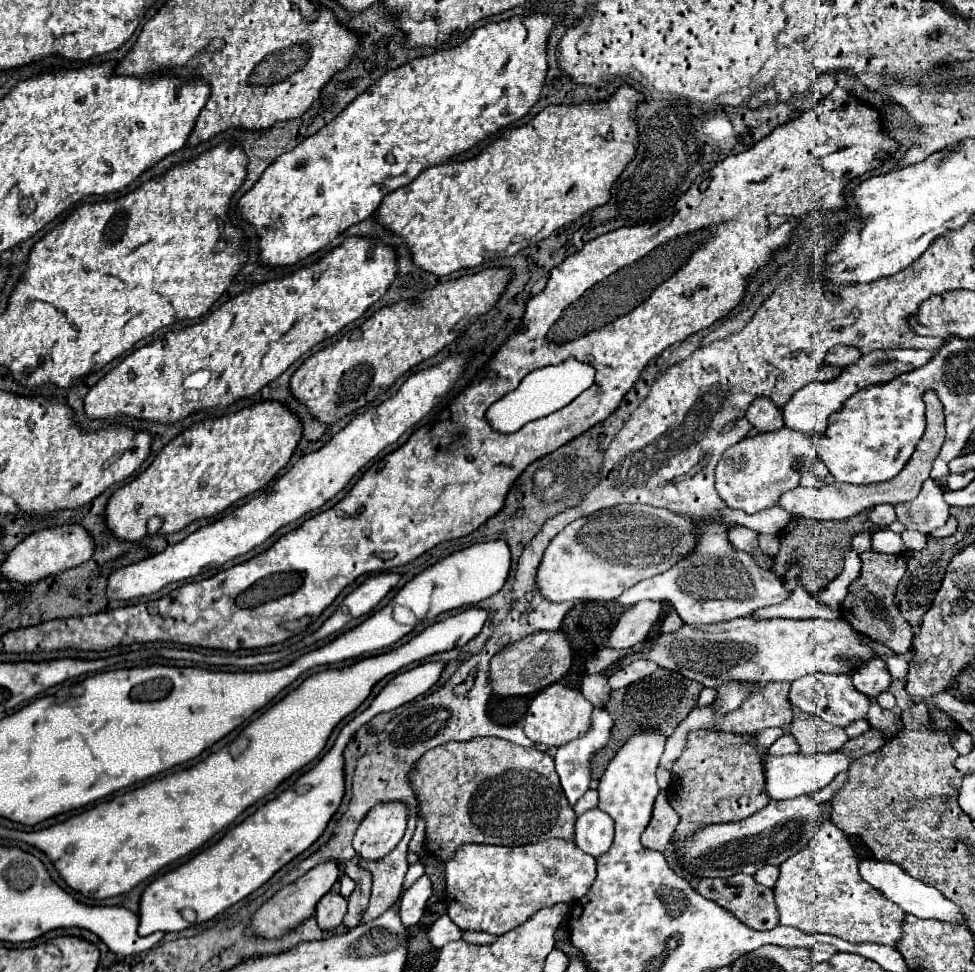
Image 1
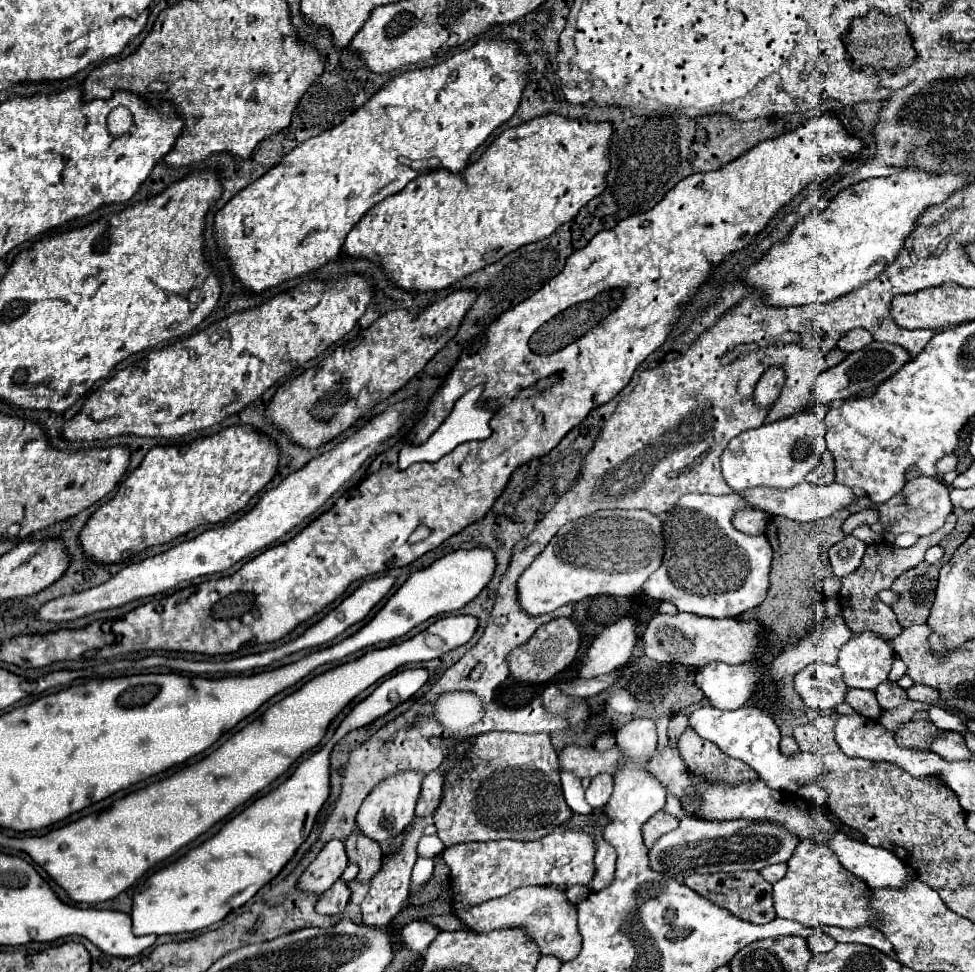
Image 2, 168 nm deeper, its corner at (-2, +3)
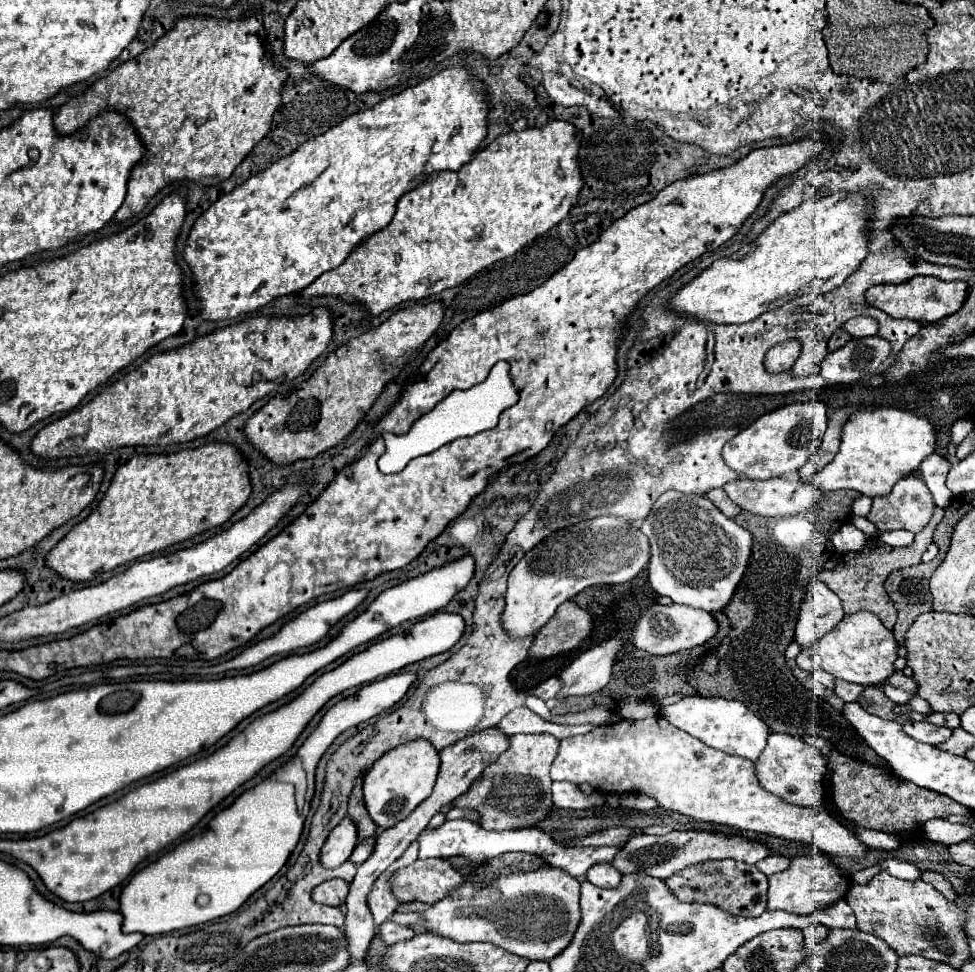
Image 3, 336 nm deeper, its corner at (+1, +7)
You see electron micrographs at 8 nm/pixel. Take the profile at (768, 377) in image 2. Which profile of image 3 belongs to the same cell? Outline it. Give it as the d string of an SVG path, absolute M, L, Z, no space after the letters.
M791 339L791 341L785 341L785 343L779 343L775 345L767 355L765 355L765 369L769 373L783 373L783 371L789 371L795 363L795 359L799 357L799 341Z

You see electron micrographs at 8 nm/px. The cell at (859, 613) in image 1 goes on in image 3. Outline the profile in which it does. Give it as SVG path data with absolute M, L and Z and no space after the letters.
M937 507L935 513L933 513L933 519L929 521L929 527L925 527L925 531L919 531L915 535L915 541L909 547L889 547L889 545L881 543L881 539L871 537L871 541L867 541L863 551L859 551L859 553L845 553L841 557L841 561L835 565L835 569L823 571L819 575L819 579L823 583L827 583L829 589L833 589L841 597L843 609L845 609L847 615L853 615L857 611L871 611L871 613L875 613L881 619L881 623L885 627L893 629L893 625L897 621L897 611L895 611L889 595L885 593L883 583L885 583L885 579L889 577L891 571L897 571L897 569L909 567L909 565L913 567L913 565L921 563L921 555L927 549L927 545L933 543L933 531L935 531L935 527L939 525L941 519L943 519L943 509Z

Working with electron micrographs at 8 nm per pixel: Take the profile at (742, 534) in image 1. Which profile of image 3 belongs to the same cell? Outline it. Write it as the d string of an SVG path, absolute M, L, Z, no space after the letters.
M713 489L713 491L707 491L707 497L709 499L713 499L713 503L721 509L721 513L723 515L727 515L727 517L737 517L739 513L741 513L741 507L737 505L737 503L733 503L727 495L725 495L725 491L723 489Z

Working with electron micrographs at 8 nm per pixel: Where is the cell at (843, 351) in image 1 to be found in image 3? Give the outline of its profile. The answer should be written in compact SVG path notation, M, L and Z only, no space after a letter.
M853 317L845 321L843 329L851 337L873 337L877 335L877 321L873 317Z

